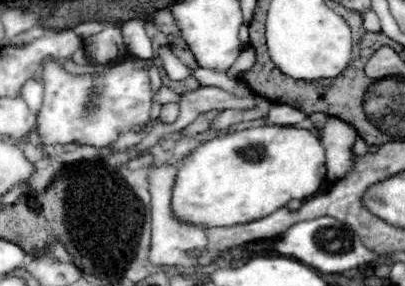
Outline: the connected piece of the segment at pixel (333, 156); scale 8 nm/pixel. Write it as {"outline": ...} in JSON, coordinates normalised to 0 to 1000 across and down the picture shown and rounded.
{"outline":[[[817,409],[793,451],[793,500],[802,514],[802,584],[807,633],[822,640],[842,626],[872,584],[872,500],[881,458],[852,423]]]}

